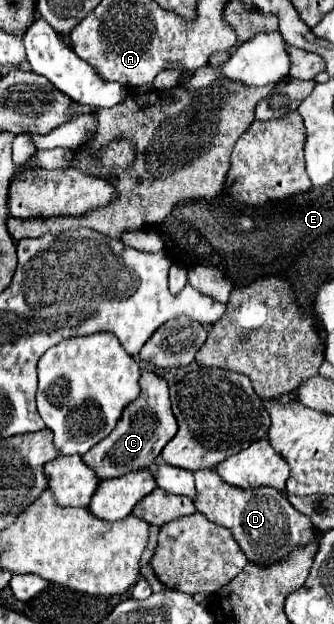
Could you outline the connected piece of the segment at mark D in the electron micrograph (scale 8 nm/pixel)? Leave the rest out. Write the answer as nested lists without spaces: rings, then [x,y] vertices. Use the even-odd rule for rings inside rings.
[[[206,468],[200,472],[194,472],[196,478],[196,510],[204,512],[208,520],[232,530],[236,536],[240,548],[248,556],[250,562],[256,564],[272,564],[288,556],[288,552],[296,544],[306,544],[314,538],[316,530],[308,516],[298,512],[286,498],[286,494],[276,492],[274,488],[232,488],[230,484],[224,484],[220,476],[216,476],[214,468]]]

